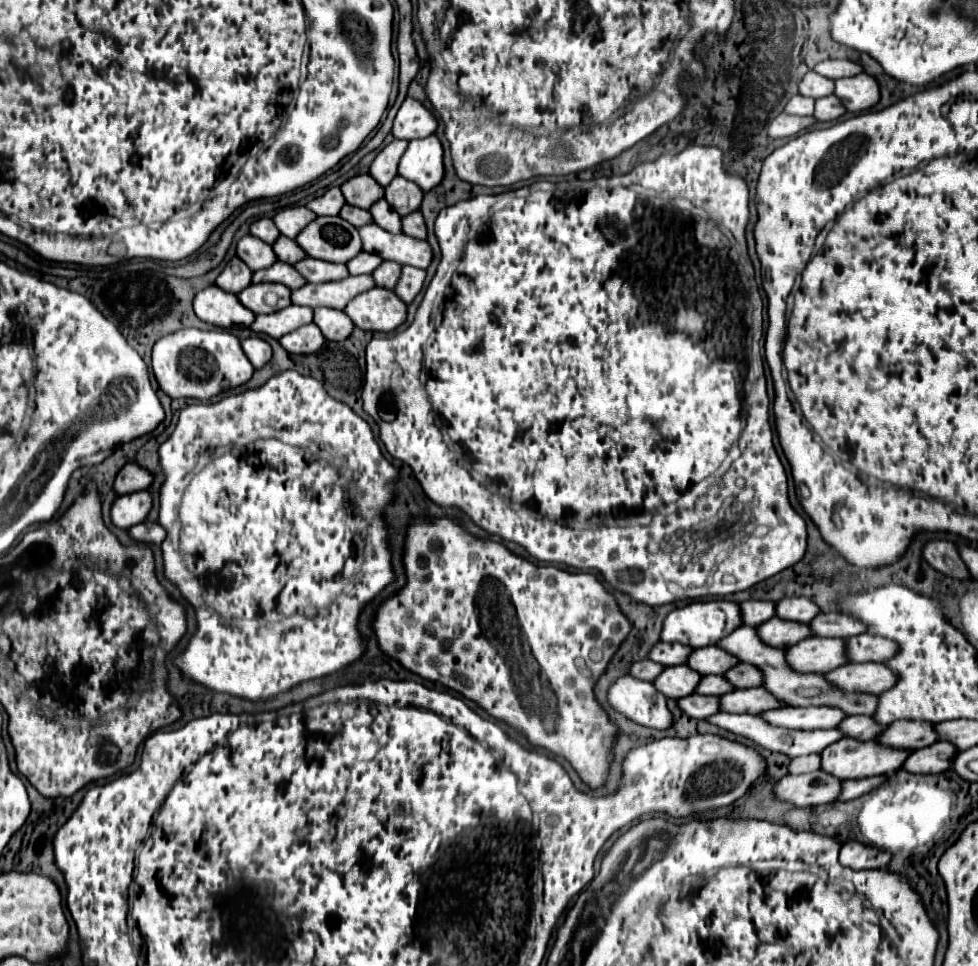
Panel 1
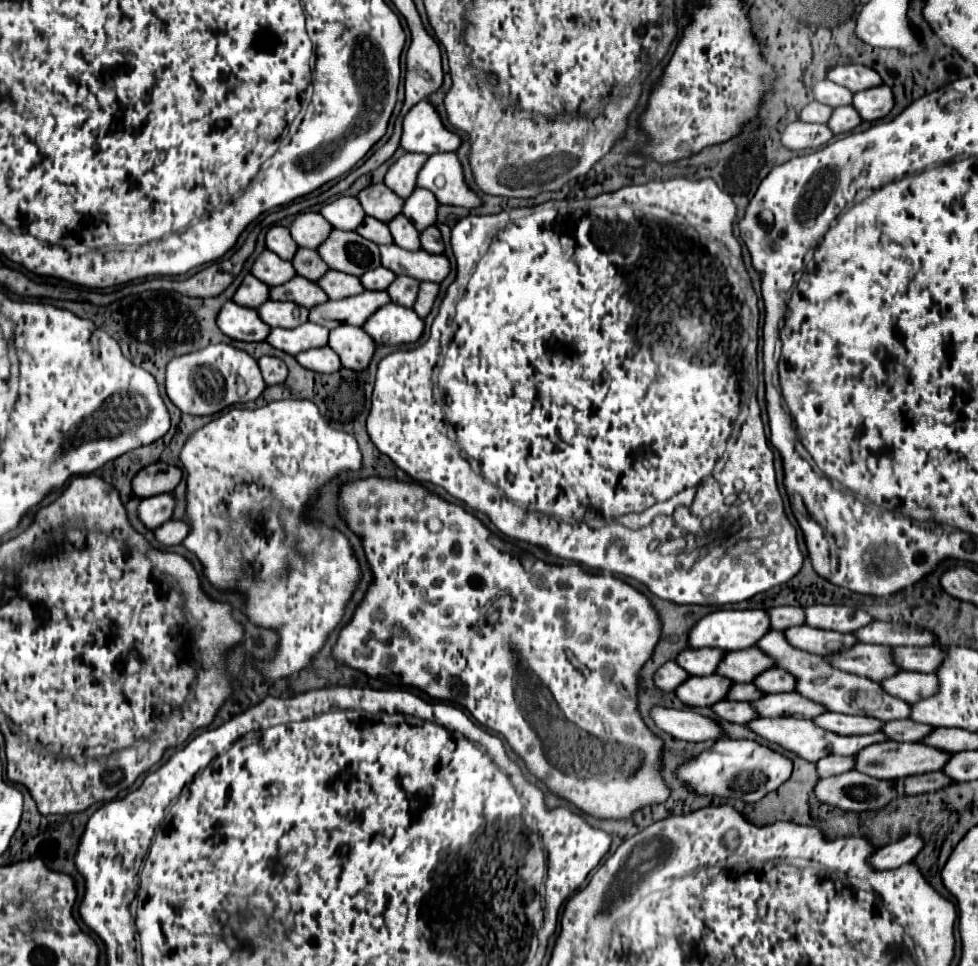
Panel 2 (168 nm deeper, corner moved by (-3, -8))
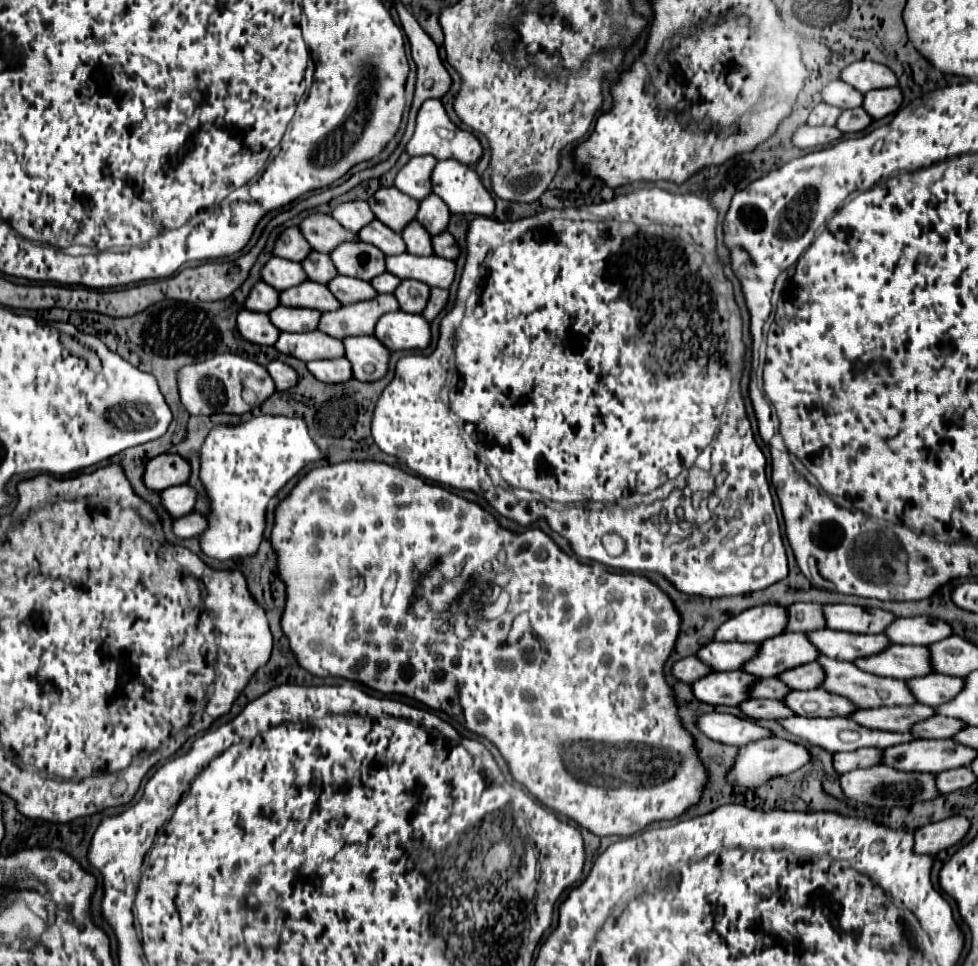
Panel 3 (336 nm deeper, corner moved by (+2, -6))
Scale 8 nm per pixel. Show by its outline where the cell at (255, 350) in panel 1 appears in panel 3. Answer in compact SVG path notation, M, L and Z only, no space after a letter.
M279 360L269 362L269 364L267 364L267 370L269 370L271 378L275 380L275 384L277 384L277 390L279 390L279 392L293 388L293 386L297 384L297 380L299 380L299 378L297 378L297 372L295 372L289 364L279 362Z

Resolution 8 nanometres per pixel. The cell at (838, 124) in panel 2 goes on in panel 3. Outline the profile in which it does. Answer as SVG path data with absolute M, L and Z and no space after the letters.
M853 108L853 110L845 110L837 122L837 128L841 132L861 132L871 124L871 116L863 110L863 108Z

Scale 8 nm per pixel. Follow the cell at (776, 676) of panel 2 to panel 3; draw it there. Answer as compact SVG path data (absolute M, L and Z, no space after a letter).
M811 662L811 664L803 664L799 668L791 668L783 672L781 680L793 690L811 690L823 684L823 676L825 676L825 670L821 668L821 664Z

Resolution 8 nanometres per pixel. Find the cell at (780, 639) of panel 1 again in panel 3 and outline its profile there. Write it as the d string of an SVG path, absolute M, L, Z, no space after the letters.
M829 628L809 632L809 640L819 648L823 656L843 662L869 658L891 646L891 640L885 634L847 634Z

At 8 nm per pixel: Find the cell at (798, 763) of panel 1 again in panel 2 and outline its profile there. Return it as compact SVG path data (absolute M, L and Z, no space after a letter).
M826 756L826 758L816 762L818 778L828 778L828 776L848 772L848 770L852 770L852 756L850 758L846 758L846 756Z

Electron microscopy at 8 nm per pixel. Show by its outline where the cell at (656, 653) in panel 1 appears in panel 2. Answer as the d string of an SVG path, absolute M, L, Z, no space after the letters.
M686 648L676 656L676 664L690 676L710 676L714 674L720 656L724 656L724 652L716 652L716 648Z

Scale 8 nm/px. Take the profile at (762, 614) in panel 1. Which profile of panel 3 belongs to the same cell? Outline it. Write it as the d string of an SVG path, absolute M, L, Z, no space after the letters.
M797 602L787 608L789 610L789 632L813 632L827 628L825 616L823 616L823 604L805 604Z

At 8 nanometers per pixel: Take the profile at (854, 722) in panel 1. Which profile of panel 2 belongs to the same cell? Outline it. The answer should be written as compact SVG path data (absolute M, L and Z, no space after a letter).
M890 720L884 722L880 732L884 732L888 740L920 742L920 736L924 736L924 732L930 732L930 728L926 724L912 724L910 720Z

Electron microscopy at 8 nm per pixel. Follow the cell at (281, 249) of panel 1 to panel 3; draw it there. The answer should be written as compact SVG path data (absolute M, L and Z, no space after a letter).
M311 252L307 256L307 260L303 260L303 268L309 274L309 280L319 282L319 284L329 284L331 278L335 278L339 274L331 256L321 254L321 252Z

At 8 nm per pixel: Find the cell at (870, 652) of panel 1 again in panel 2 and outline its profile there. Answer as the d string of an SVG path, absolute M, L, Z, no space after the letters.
M936 646L924 648L890 648L890 656L900 670L916 670L916 672L936 672L936 664L944 660L944 652Z

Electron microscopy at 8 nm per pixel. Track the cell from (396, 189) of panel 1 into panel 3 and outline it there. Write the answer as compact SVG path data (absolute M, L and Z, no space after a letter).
M431 194L429 198L421 200L417 222L423 224L425 230L431 236L445 232L447 230L447 224L449 224L449 218L451 218L451 210L447 208L447 204L439 196Z

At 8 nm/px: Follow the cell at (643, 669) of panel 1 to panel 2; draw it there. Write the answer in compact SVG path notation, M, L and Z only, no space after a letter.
M666 662L662 668L656 670L654 674L654 684L660 688L660 690L666 690L666 692L672 692L676 690L678 684L682 684L682 680L688 678L688 672L684 672L680 666L676 666L676 662Z

